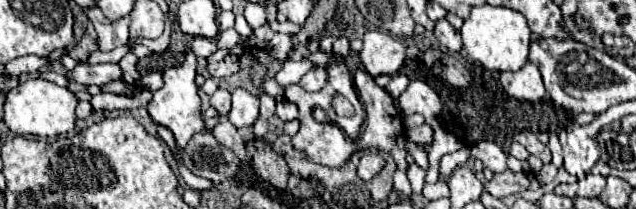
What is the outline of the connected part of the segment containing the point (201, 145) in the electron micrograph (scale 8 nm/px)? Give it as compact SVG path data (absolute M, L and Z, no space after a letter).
M205 118L205 132L195 134L189 144L177 150L177 162L185 164L195 176L209 178L215 184L235 178L239 172L239 158L231 148L221 146L213 136L213 122Z

